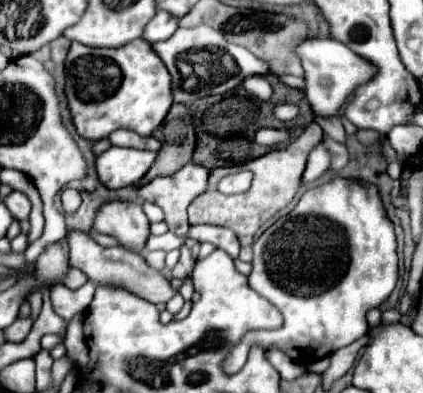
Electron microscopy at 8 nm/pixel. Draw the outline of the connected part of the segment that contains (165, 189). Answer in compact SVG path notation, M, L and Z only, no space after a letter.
M188 163L170 177L158 177L138 189L138 197L156 203L166 213L166 223L172 233L186 237L190 229L186 207L208 189L208 171L200 165Z

